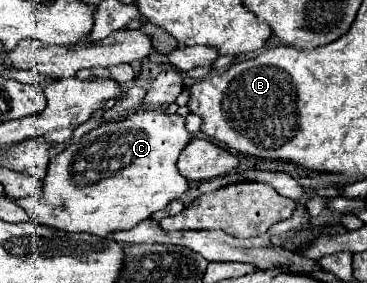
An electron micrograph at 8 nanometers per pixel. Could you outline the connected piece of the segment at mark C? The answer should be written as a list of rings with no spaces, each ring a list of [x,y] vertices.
[[[138,110],[128,120],[100,124],[60,154],[52,156],[48,174],[38,194],[22,198],[18,204],[28,212],[34,224],[62,232],[88,232],[108,238],[118,230],[130,230],[188,190],[188,182],[178,172],[176,160],[190,140],[192,134],[186,130],[184,118],[178,114],[166,116],[162,110]]]

